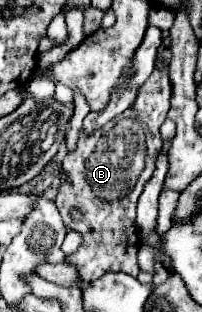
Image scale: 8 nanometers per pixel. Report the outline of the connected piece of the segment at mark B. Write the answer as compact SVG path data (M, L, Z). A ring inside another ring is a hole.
M169 49L157 55L165 61L165 67L155 67L151 77L141 85L135 105L115 121L109 121L93 137L79 137L77 149L63 159L63 171L69 175L71 183L61 183L63 187L55 203L65 225L83 235L83 245L77 253L69 255L67 263L73 263L85 281L103 277L107 271L123 271L133 277L139 273L137 251L127 249L137 243L135 207L143 185L155 171L155 161L161 151L159 127L167 117L173 93L169 81ZM71 209L79 209L83 217L75 221Z

